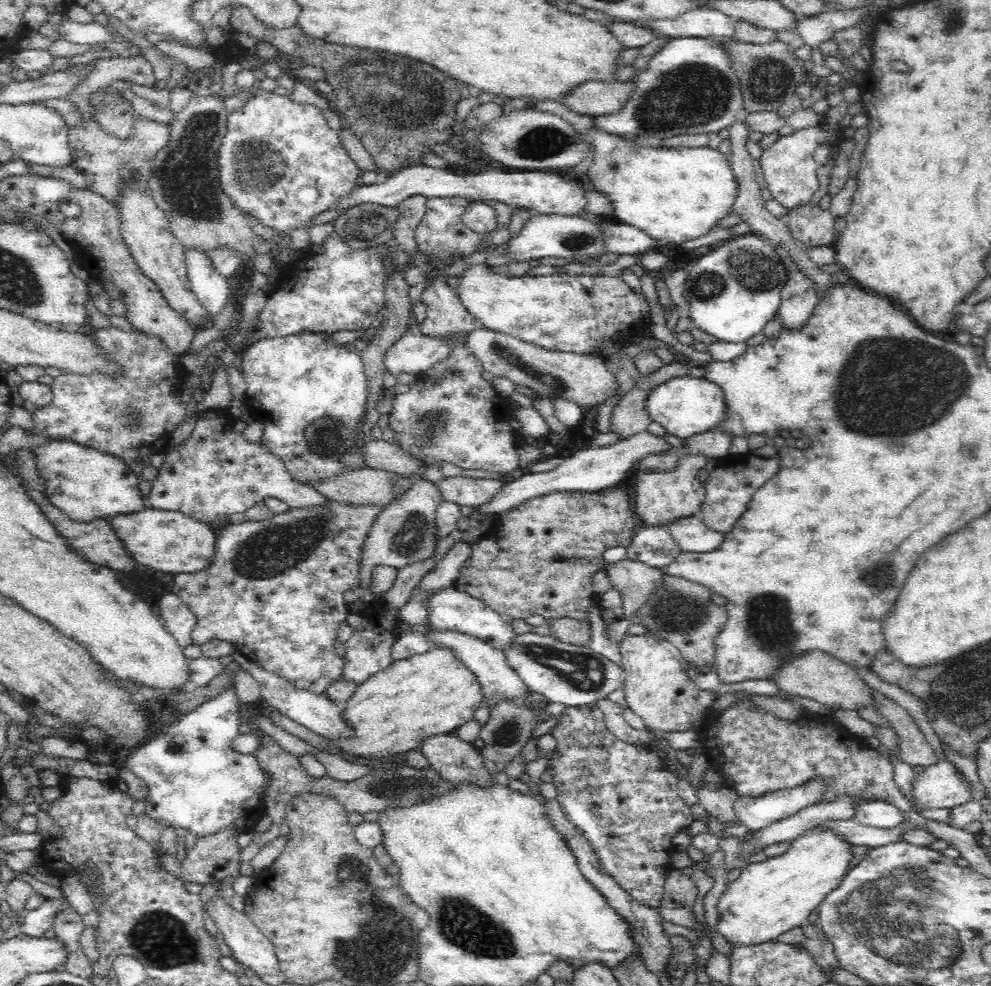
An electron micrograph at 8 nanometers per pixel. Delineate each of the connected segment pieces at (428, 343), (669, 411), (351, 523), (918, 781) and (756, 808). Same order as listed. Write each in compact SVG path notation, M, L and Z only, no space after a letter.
M410 330L394 343L384 355L384 372L417 374L436 364L450 354L450 347L443 340L433 340Z
M688 374L656 385L646 400L644 411L651 421L658 422L666 430L666 435L673 434L680 439L689 439L714 428L714 424L724 418L726 406L722 390L717 384L704 377L696 378Z
M327 499L318 506L306 506L306 508L289 508L288 512L275 514L269 520L244 523L225 524L220 530L220 536L215 540L214 556L204 570L198 572L184 572L174 576L174 586L172 592L182 599L182 602L194 613L197 623L195 624L191 639L194 644L204 644L213 638L227 640L231 642L238 651L239 659L248 660L259 664L262 668L270 672L277 672L286 680L289 680L296 688L304 688L310 692L323 694L328 684L338 680L343 673L343 658L334 653L334 641L336 632L342 626L342 622L347 619L347 602L344 601L344 592L352 590L360 584L360 558L362 558L362 547L368 540L368 534L377 516L384 511L386 506L381 504L350 504L338 500Z
M948 761L915 768L910 794L922 810L952 809L972 799L971 783Z
M808 782L804 786L774 790L760 797L739 796L733 810L739 824L756 831L818 803L823 796L822 792L823 784Z

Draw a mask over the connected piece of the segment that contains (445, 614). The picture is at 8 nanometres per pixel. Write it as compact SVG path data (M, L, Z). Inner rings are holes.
M442 586L440 590L428 592L426 600L422 602L426 607L429 622L441 630L457 630L465 632L470 636L477 636L480 640L492 644L494 648L502 649L504 646L510 646L510 638L514 636L512 627L502 620L494 609L490 608L483 600L474 598L467 592L462 592L459 588L453 586Z

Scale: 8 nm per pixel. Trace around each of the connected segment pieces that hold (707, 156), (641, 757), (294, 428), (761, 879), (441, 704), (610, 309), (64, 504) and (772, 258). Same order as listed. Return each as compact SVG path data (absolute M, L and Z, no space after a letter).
M554 100L536 101L533 108L557 114L586 137L593 145L591 157L587 160L584 180L587 187L602 195L608 205L612 205L613 222L624 223L638 228L650 238L666 244L673 242L680 246L683 242L697 239L709 231L718 228L717 224L734 204L736 198L736 179L727 156L718 149L702 148L666 148L658 142L628 142L615 134L598 130L591 116L576 114L564 104Z
M596 702L579 707L566 707L566 710L559 718L559 723L549 734L556 738L558 745L555 751L550 755L546 772L554 778L553 784L558 793L557 800L560 807L562 807L562 812L564 812L566 819L570 820L590 843L594 854L598 857L598 863L600 863L602 872L610 876L622 889L624 889L624 891L626 891L626 893L628 893L628 895L640 904L650 908L657 908L658 904L660 904L660 900L662 900L662 894L664 894L667 875L675 869L670 863L670 854L676 852L676 849L672 846L672 838L674 838L678 832L685 831L686 828L690 826L690 823L693 822L691 808L688 808L679 796L677 789L679 781L676 780L672 772L664 770L664 762L658 758L656 752L649 751L646 746L626 744L626 742L614 736L613 733L610 733L603 719L603 712L598 708Z
M302 332L250 345L242 356L240 371L248 387L244 407L255 422L263 425L261 441L284 461L294 480L308 485L314 478L338 474L342 466L364 466L359 446L335 459L318 458L308 451L304 439L304 428L320 416L328 416L332 423L337 419L347 426L360 422L367 387L358 352L330 345L316 333Z
M828 829L821 831L806 831L796 840L791 841L788 851L780 856L768 857L765 861L748 863L739 878L727 886L720 895L717 904L719 920L714 929L722 934L730 943L731 948L742 945L764 945L765 942L780 937L780 934L798 928L808 922L808 916L836 889L849 871L851 861L851 846L834 837Z
M444 647L431 648L428 652L394 661L388 668L358 684L354 694L340 706L340 715L350 727L351 734L338 741L332 741L332 746L338 752L364 760L382 760L402 752L420 750L424 740L440 734L451 735L459 726L466 724L466 721L474 719L474 712L480 707L483 697L476 677L452 655L452 651Z
M476 264L465 267L465 270L456 278L456 295L460 300L460 303L466 311L474 316L474 319L479 327L485 327L488 330L492 330L493 332L502 332L503 334L508 334L514 338L518 338L523 342L528 344L534 344L536 346L540 346L540 348L545 348L546 350L551 350L554 352L574 352L574 354L596 354L599 351L599 347L603 344L605 340L609 340L611 342L624 344L628 342L630 339L634 339L635 337L641 337L642 341L645 340L644 335L642 334L642 329L646 329L650 326L650 311L651 308L647 303L647 300L644 297L640 298L640 296L636 295L635 292L624 282L621 278L607 278L606 276L578 276L578 275L567 275L566 273L560 274L560 276L538 276L538 277L530 277L528 276L510 276L508 274L504 274L503 272L494 273L486 264Z
M46 440L29 450L36 463L36 473L42 479L44 495L72 520L104 519L126 512L140 512L148 507L148 501L144 500L138 488L138 475L112 455L74 441L60 440Z
M750 233L736 236L736 240L728 240L710 254L698 258L698 262L689 268L683 295L689 307L685 314L691 318L693 327L714 336L718 342L746 343L777 316L781 291L786 287L787 277L787 270L782 265L780 255L769 241Z

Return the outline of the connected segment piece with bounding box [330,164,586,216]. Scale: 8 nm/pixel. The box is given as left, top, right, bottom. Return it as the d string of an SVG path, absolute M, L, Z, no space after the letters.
M420 164L398 170L388 177L381 178L378 183L371 185L360 183L342 198L334 200L330 209L338 210L342 214L353 206L366 203L396 207L402 200L416 194L426 196L428 199L458 197L469 201L496 200L508 206L528 209L542 215L582 215L582 210L586 206L585 191L579 187L579 181L565 179L555 171L506 172L488 168L481 170L480 174L468 174L461 170L446 170Z

